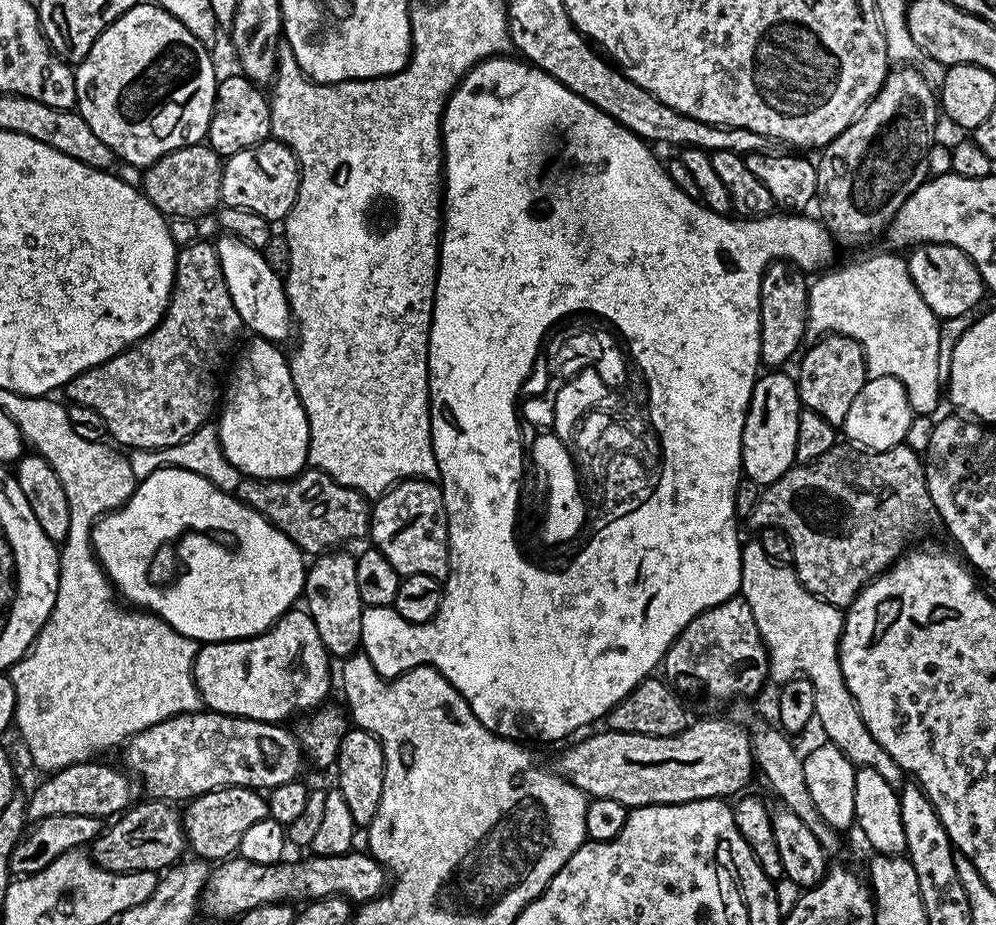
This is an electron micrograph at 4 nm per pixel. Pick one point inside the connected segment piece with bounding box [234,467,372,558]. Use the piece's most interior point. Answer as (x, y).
(315, 511)

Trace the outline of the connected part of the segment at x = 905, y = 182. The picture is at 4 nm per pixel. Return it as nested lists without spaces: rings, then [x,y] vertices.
[[[896,66],[889,71],[888,77],[884,79],[884,85],[878,90],[878,94],[871,100],[866,107],[860,111],[856,121],[850,126],[846,126],[846,130],[842,130],[842,134],[838,134],[838,138],[834,138],[830,143],[824,145],[819,153],[820,160],[815,161],[816,173],[818,174],[818,186],[816,187],[816,200],[820,204],[819,215],[822,217],[822,223],[837,241],[845,240],[848,244],[860,244],[863,240],[868,240],[871,236],[876,236],[885,231],[888,225],[896,216],[897,210],[902,206],[902,202],[906,202],[906,198],[910,198],[910,194],[914,194],[914,190],[918,190],[918,186],[929,179],[930,169],[928,164],[928,150],[937,139],[936,136],[936,116],[938,117],[938,96],[928,85],[928,80],[922,73],[916,69],[916,66]]]

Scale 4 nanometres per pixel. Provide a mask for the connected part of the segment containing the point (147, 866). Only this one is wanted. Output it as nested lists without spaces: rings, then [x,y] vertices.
[[[148,798],[145,801],[145,804],[133,803],[123,815],[109,823],[113,823],[109,828],[107,825],[91,841],[90,855],[98,866],[111,872],[159,873],[171,868],[185,855],[186,833],[181,809],[166,800]]]

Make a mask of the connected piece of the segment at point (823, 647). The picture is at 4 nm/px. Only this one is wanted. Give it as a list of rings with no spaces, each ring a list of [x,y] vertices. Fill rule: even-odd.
[[[752,538],[752,541],[745,543],[740,549],[740,561],[742,562],[742,578],[740,579],[739,595],[750,606],[754,614],[754,622],[758,626],[760,636],[764,640],[764,649],[768,651],[768,675],[774,681],[785,682],[796,677],[808,677],[813,682],[814,694],[816,695],[815,719],[824,727],[827,739],[853,764],[862,768],[873,768],[890,782],[890,786],[899,789],[905,783],[906,774],[882,750],[870,734],[870,730],[862,722],[862,714],[858,714],[856,700],[850,694],[846,682],[842,678],[840,669],[840,635],[844,629],[844,612],[836,608],[830,602],[820,599],[800,581],[799,575],[791,567],[776,563],[762,550],[759,539]]]

